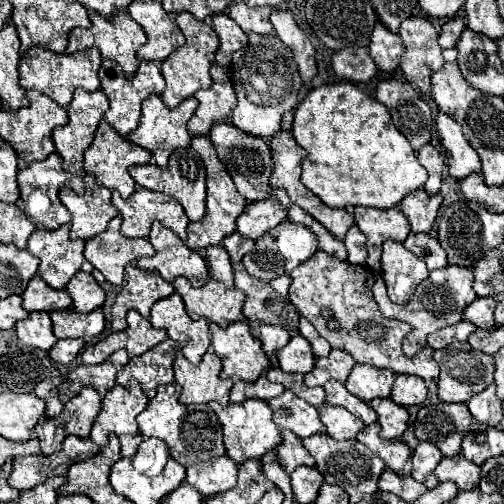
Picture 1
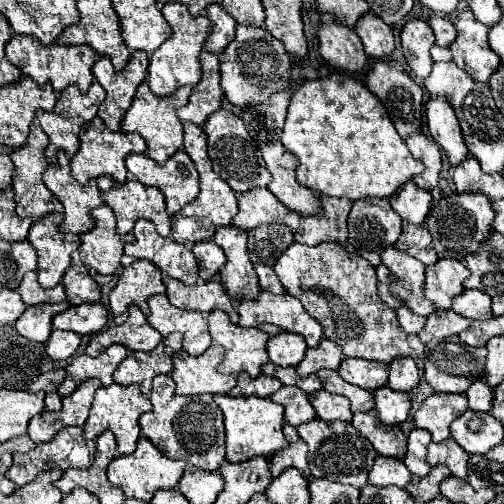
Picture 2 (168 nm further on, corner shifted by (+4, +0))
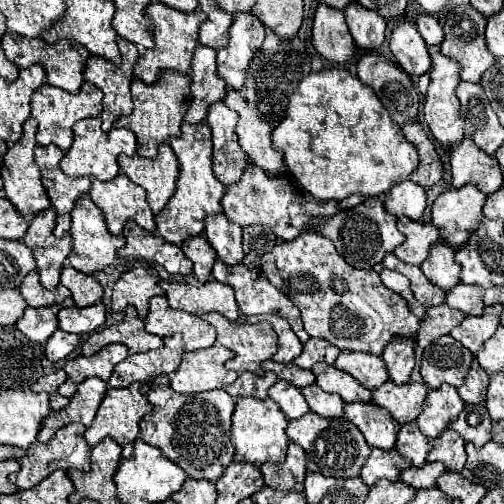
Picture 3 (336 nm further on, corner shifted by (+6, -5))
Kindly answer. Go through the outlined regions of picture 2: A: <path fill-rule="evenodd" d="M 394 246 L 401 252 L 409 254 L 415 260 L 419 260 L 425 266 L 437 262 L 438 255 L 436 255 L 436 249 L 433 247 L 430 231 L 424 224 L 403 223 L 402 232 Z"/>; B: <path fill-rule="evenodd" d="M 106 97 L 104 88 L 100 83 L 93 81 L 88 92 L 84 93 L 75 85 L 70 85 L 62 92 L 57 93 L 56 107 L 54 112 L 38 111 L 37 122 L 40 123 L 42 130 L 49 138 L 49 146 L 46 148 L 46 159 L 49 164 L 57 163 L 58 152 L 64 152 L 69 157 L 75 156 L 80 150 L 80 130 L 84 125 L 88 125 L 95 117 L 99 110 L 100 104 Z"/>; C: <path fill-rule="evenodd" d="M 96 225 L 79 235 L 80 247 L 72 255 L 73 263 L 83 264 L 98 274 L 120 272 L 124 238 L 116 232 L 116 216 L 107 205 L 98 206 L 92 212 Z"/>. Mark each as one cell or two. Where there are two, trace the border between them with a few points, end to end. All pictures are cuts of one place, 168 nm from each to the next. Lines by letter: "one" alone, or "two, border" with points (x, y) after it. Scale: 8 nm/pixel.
A: one
B: one
C: one

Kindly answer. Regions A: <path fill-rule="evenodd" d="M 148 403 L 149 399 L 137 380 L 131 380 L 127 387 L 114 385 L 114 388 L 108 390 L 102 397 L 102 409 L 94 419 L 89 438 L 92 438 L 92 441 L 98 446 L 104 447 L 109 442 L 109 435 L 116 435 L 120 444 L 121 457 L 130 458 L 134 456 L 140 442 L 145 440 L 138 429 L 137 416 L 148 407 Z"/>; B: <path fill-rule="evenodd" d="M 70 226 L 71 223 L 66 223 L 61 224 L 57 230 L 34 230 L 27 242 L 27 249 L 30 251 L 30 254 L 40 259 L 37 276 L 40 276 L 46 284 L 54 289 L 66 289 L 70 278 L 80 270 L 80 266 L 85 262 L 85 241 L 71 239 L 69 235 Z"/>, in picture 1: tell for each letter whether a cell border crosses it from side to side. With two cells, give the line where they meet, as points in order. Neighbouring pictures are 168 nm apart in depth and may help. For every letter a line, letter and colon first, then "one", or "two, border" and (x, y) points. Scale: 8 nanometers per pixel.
A: one
B: one

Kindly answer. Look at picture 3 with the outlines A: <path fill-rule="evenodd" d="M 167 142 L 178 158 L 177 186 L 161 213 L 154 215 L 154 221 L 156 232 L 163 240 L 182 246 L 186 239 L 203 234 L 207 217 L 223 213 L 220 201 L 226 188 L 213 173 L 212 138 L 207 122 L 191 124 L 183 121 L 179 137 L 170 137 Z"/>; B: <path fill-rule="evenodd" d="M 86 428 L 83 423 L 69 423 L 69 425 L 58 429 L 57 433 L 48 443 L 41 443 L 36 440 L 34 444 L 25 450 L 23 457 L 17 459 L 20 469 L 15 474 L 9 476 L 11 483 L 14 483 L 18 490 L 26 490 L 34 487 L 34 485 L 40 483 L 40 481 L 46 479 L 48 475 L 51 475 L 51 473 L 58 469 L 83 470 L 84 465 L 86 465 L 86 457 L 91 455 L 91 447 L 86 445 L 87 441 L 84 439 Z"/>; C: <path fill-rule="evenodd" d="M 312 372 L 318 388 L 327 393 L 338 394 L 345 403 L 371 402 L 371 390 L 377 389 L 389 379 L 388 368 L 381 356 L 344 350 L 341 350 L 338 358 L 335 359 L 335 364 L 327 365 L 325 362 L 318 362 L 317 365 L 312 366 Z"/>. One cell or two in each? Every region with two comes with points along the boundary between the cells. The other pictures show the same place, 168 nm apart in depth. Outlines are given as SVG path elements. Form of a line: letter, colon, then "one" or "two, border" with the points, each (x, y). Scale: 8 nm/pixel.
A: one
B: one
C: two, border (334, 366), (345, 371), (359, 384), (370, 390)

